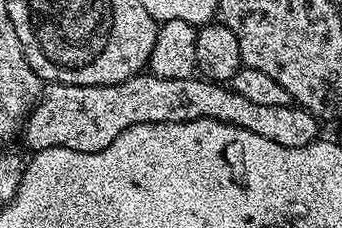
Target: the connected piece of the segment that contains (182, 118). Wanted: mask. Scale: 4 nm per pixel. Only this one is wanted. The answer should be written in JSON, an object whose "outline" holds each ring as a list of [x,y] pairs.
{"outline":[[[141,72],[130,80],[122,80],[122,84],[71,86],[58,82],[45,85],[41,89],[40,98],[36,105],[28,113],[28,117],[24,119],[22,142],[24,138],[25,144],[32,152],[46,148],[70,148],[77,152],[94,153],[100,152],[108,144],[112,144],[118,136],[122,136],[122,132],[133,128],[156,128],[161,124],[196,124],[201,120],[204,122],[228,122],[231,126],[246,128],[246,132],[266,136],[266,140],[274,140],[274,144],[282,144],[286,148],[300,148],[321,137],[321,119],[301,106],[257,104],[246,100],[246,96],[238,96],[238,92],[227,85],[209,82],[207,78],[199,76],[182,80],[166,80],[162,76],[154,76],[151,72]]]}

